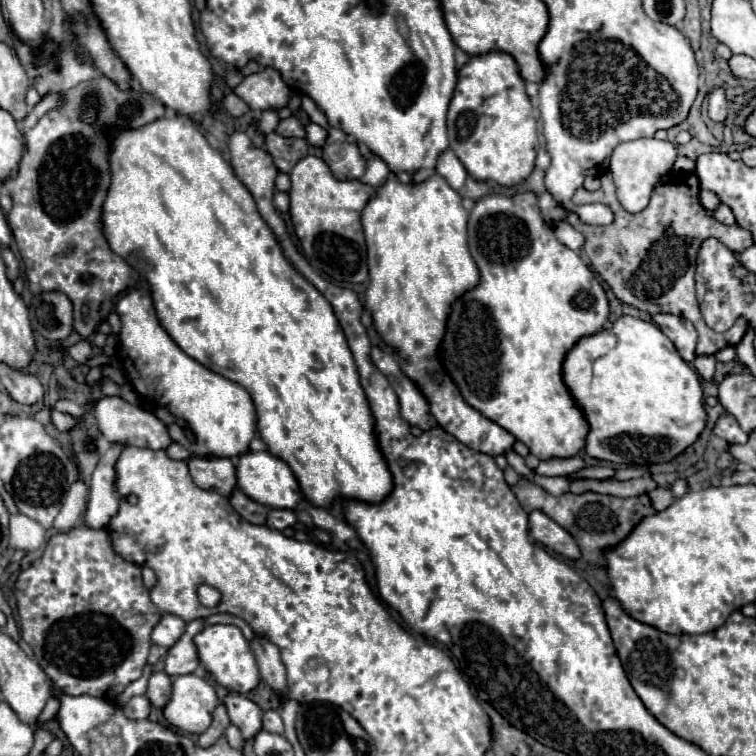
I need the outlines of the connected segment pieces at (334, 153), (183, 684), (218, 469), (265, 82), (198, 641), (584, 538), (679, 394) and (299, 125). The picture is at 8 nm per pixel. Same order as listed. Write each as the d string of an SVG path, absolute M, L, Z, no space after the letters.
M329 128L329 138L323 146L323 160L329 164L337 180L359 180L365 174L365 158L361 148L343 130Z
M185 674L173 680L173 696L163 712L165 720L177 730L203 734L211 726L217 704L217 694L205 678L197 674Z
M189 458L193 482L203 490L215 490L221 496L231 496L237 486L237 470L229 458Z
M265 68L257 74L243 78L233 90L251 110L265 112L265 108L285 108L291 100L289 86L281 80L279 72Z
M215 624L215 626L205 626L203 632L199 632L193 638L197 652L199 652L199 660L203 664L203 668L225 688L239 692L239 694L247 694L251 690L255 690L261 682L261 674L255 662L255 656L251 652L249 642L243 638L241 630L237 626L227 626L227 624Z
M519 478L519 482L513 484L511 490L517 496L517 500L521 502L525 512L543 510L549 518L553 518L557 524L561 524L577 540L577 544L581 548L581 556L591 564L599 564L601 568L605 568L603 550L619 544L641 518L655 512L655 508L651 506L649 494L639 494L639 496L631 496L631 498L615 498L615 496L603 496L603 494L595 494L595 492L585 492L579 496L567 492L561 496L553 496L527 478Z
M621 316L609 328L577 340L563 360L563 382L589 424L585 452L591 458L627 466L669 462L691 446L705 428L707 414L697 372L677 354L673 342L655 324L633 316Z
M289 116L287 120L279 122L275 132L279 136L285 136L285 138L293 138L293 136L295 138L303 138L305 136L305 122L299 116Z

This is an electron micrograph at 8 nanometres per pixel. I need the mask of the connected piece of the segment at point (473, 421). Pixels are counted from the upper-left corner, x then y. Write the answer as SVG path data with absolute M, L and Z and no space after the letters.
M391 172L387 182L379 186L379 190L371 196L371 200L361 212L361 222L367 240L367 264L369 264L369 286L365 292L365 304L373 314L381 338L399 356L403 372L429 398L431 412L437 418L437 422L465 446L495 456L509 450L515 438L505 428L497 426L493 420L485 418L481 412L471 408L461 398L451 378L443 374L443 368L435 358L453 300L459 298L469 288L473 288L479 280L477 266L473 264L473 258L469 256L469 248L467 248L467 216L469 212L461 206L459 192L453 190L439 174L433 174L423 182L403 184L397 178L397 174Z

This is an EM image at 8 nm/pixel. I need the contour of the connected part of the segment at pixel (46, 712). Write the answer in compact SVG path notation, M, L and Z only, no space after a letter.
M53 696L53 698L47 700L47 704L45 704L45 708L43 708L41 716L39 716L39 722L51 720L57 714L57 710L59 710L59 700L57 700L57 696Z

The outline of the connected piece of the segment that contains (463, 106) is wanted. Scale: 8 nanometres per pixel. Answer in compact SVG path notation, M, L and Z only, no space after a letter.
M487 52L469 58L457 72L457 86L447 112L447 132L449 148L473 178L513 186L531 174L539 138L537 120L513 56Z

